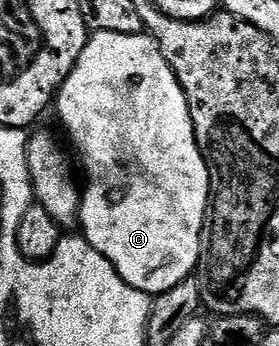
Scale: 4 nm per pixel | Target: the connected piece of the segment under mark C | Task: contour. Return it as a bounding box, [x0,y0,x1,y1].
[53,31,211,295]

